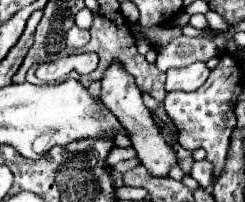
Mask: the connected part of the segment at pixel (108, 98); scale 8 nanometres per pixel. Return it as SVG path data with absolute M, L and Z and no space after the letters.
M112 64L104 72L104 78L102 78L102 102L118 118L122 128L128 132L132 148L136 150L138 160L148 168L148 174L150 176L168 176L172 166L176 166L176 154L168 146L168 142L164 140L160 128L156 126L156 122L152 118L152 112L144 106L140 88L136 86L132 76L120 64Z

